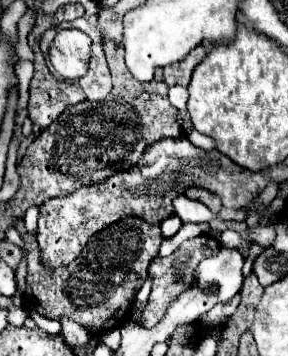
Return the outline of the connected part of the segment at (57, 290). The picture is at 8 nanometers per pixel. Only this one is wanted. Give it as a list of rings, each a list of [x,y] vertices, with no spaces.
[[[124,218],[118,224],[112,224],[94,234],[92,240],[88,240],[88,244],[84,246],[82,254],[74,260],[74,264],[50,272],[40,261],[36,236],[24,230],[24,222],[18,222],[16,228],[22,234],[28,252],[28,288],[32,306],[46,318],[68,316],[82,324],[92,336],[100,336],[110,328],[122,326],[128,320],[136,298],[136,288],[140,290],[146,278],[144,260],[148,256],[152,262],[162,244],[160,226],[150,226],[142,218]]]

